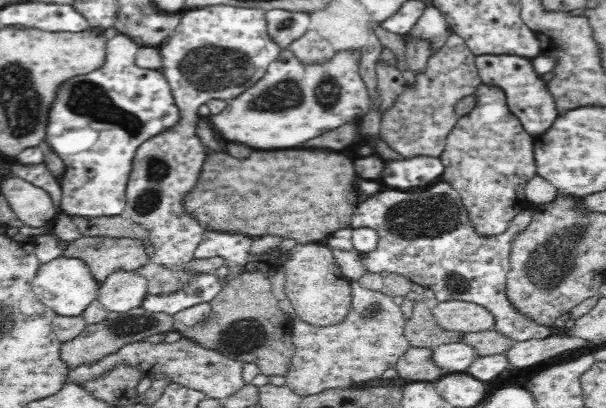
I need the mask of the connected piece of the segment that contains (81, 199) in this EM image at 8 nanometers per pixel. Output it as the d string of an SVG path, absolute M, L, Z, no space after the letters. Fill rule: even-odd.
M117 34L108 38L103 65L90 73L67 79L58 91L58 99L50 109L46 143L66 165L64 177L58 180L62 187L63 214L86 218L122 216L127 205L126 189L136 150L151 137L161 137L161 133L177 125L180 119L180 111L174 101L170 84L162 72L142 69L135 64L138 50L138 44L128 35Z

